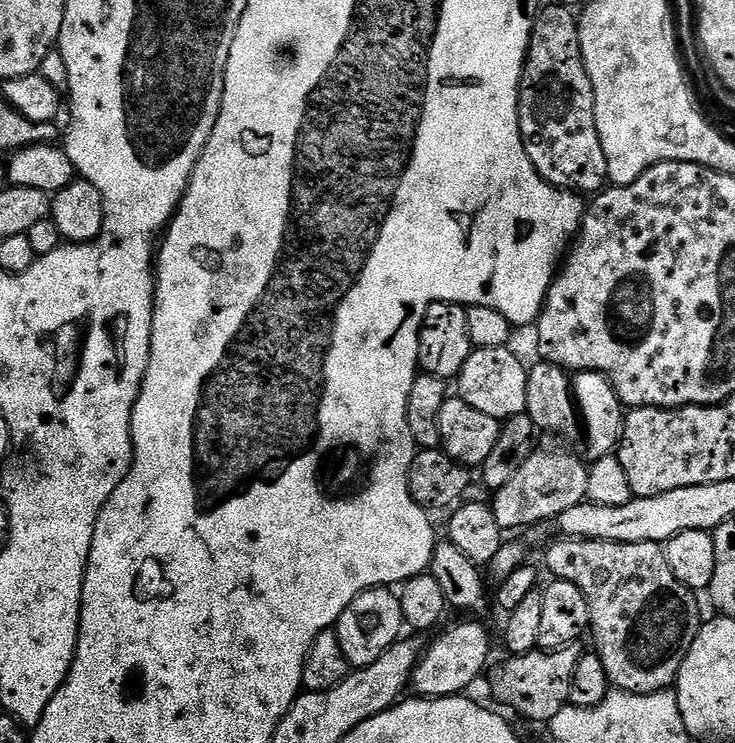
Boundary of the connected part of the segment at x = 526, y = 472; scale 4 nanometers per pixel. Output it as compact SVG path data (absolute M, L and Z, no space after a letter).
M560 444L533 447L514 478L510 478L510 482L500 489L504 491L504 496L494 496L490 504L500 528L528 528L543 520L555 521L566 514L566 510L574 510L574 506L588 500L588 464Z

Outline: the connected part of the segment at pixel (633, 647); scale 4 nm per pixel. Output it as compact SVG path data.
M560 538L557 544L549 546L544 560L550 567L560 568L559 575L575 582L588 596L592 611L590 632L596 635L596 648L600 651L598 663L604 668L613 689L640 692L645 696L675 685L676 675L700 629L702 615L700 604L696 601L697 593L674 578L674 570L670 570L670 562L666 562L661 545L654 542L615 544L609 540Z

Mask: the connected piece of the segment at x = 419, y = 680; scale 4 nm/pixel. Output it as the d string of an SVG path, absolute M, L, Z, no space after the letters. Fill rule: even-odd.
M460 624L444 632L432 645L423 649L419 664L412 672L411 687L420 698L461 695L480 676L488 664L488 632L480 624Z

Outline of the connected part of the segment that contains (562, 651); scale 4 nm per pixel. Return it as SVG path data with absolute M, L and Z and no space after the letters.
M560 646L555 650L533 650L513 655L508 658L512 660L506 661L501 668L491 669L493 694L514 711L521 712L526 719L547 725L558 710L569 707L571 686L582 659L578 649L576 646Z

